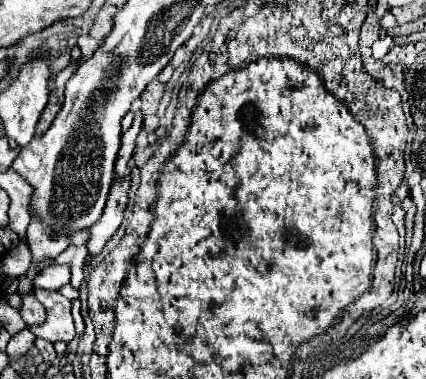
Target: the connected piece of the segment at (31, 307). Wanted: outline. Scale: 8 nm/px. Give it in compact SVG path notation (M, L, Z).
M34 292L22 294L22 304L20 304L20 314L24 318L24 322L30 324L42 324L46 320L46 308L36 300Z

